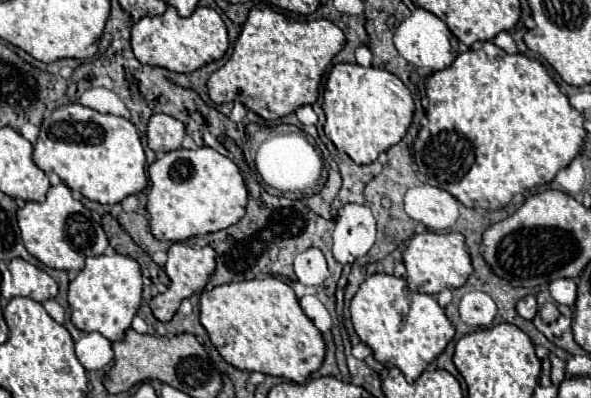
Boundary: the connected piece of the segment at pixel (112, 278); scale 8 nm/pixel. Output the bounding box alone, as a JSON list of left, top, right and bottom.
[68,254,142,342]

